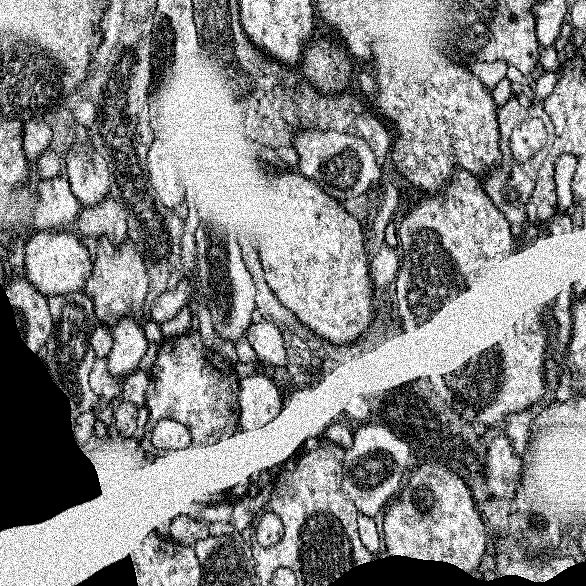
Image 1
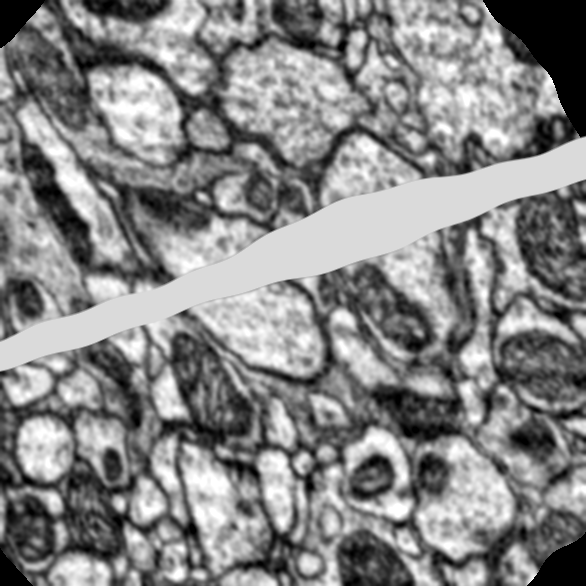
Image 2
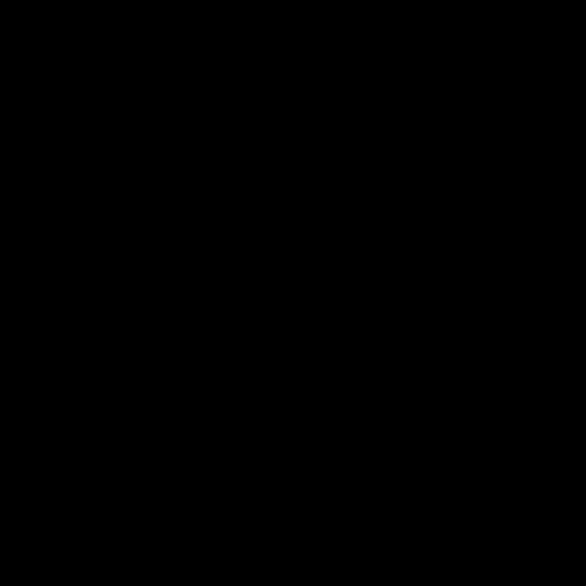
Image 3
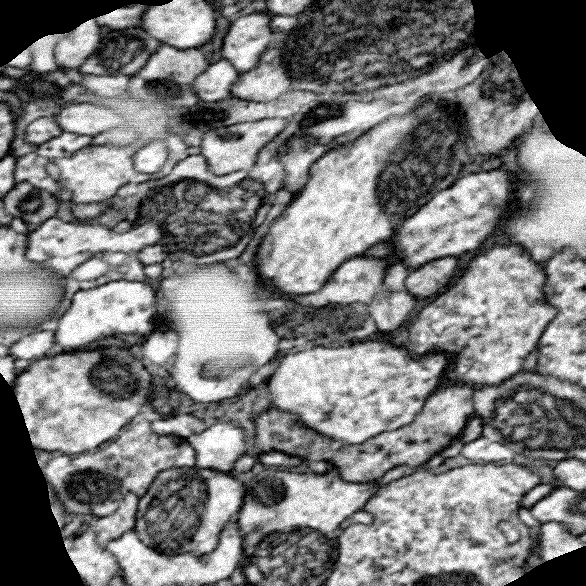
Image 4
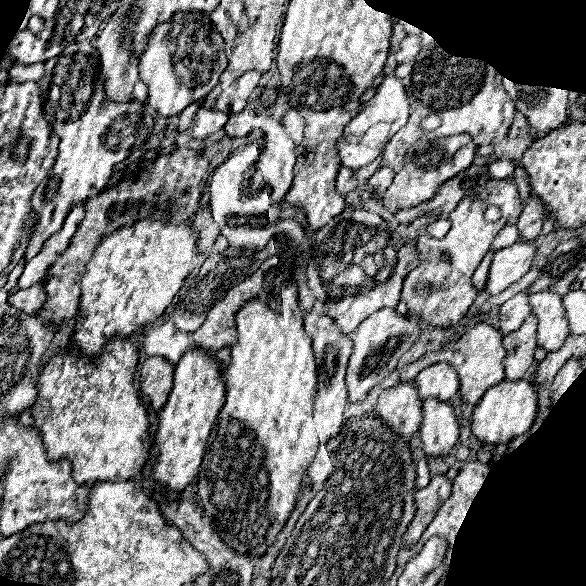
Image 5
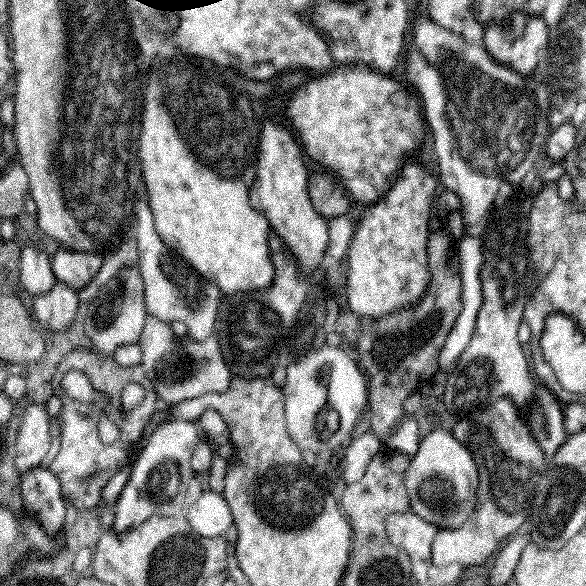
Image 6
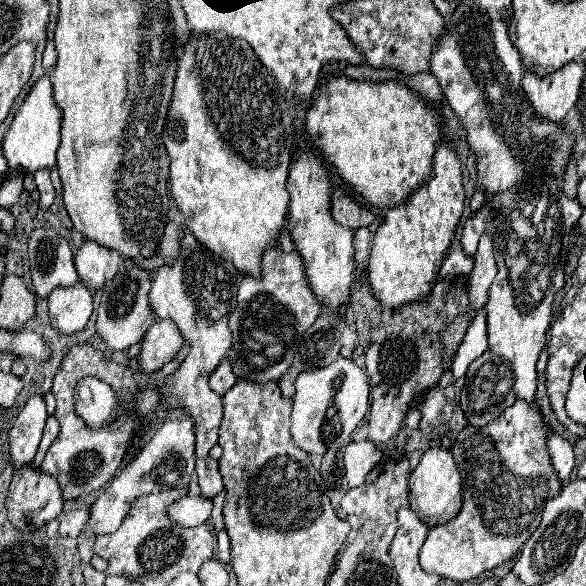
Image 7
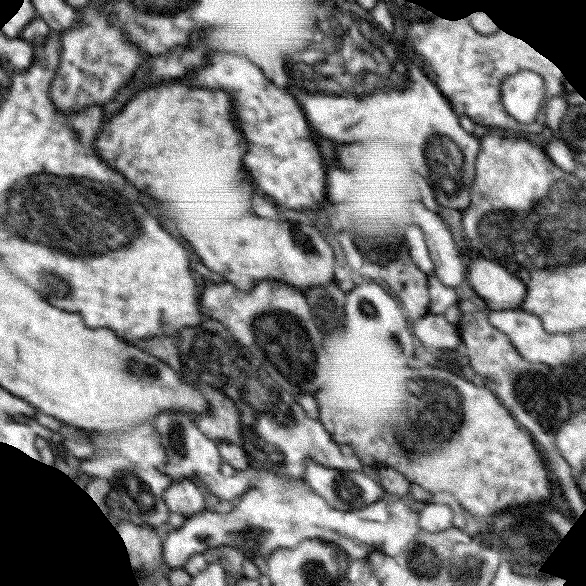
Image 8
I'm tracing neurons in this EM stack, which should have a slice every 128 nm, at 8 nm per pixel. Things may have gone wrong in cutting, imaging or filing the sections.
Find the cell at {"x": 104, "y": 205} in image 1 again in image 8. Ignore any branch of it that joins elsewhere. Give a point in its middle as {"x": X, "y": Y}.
{"x": 183, "y": 497}

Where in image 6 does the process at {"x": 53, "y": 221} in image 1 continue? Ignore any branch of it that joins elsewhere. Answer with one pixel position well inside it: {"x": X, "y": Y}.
{"x": 36, "y": 276}

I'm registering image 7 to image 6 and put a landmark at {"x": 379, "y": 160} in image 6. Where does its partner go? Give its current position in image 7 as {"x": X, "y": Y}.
{"x": 409, "y": 173}

